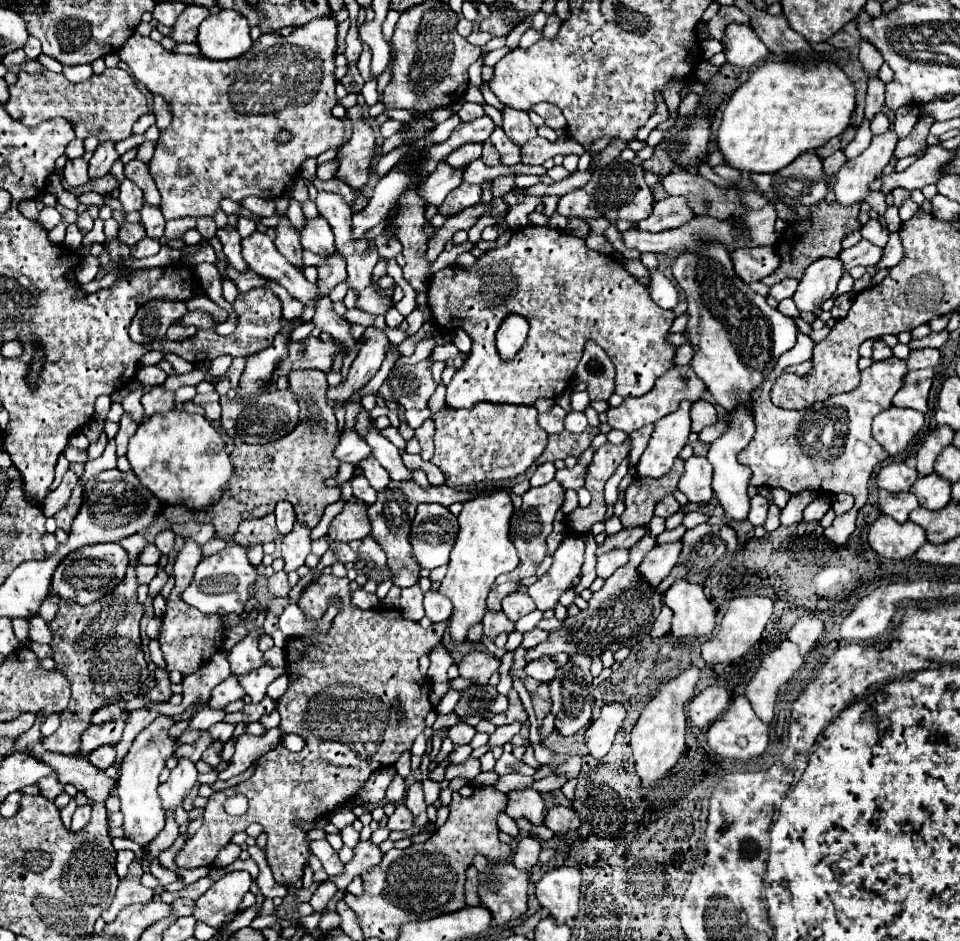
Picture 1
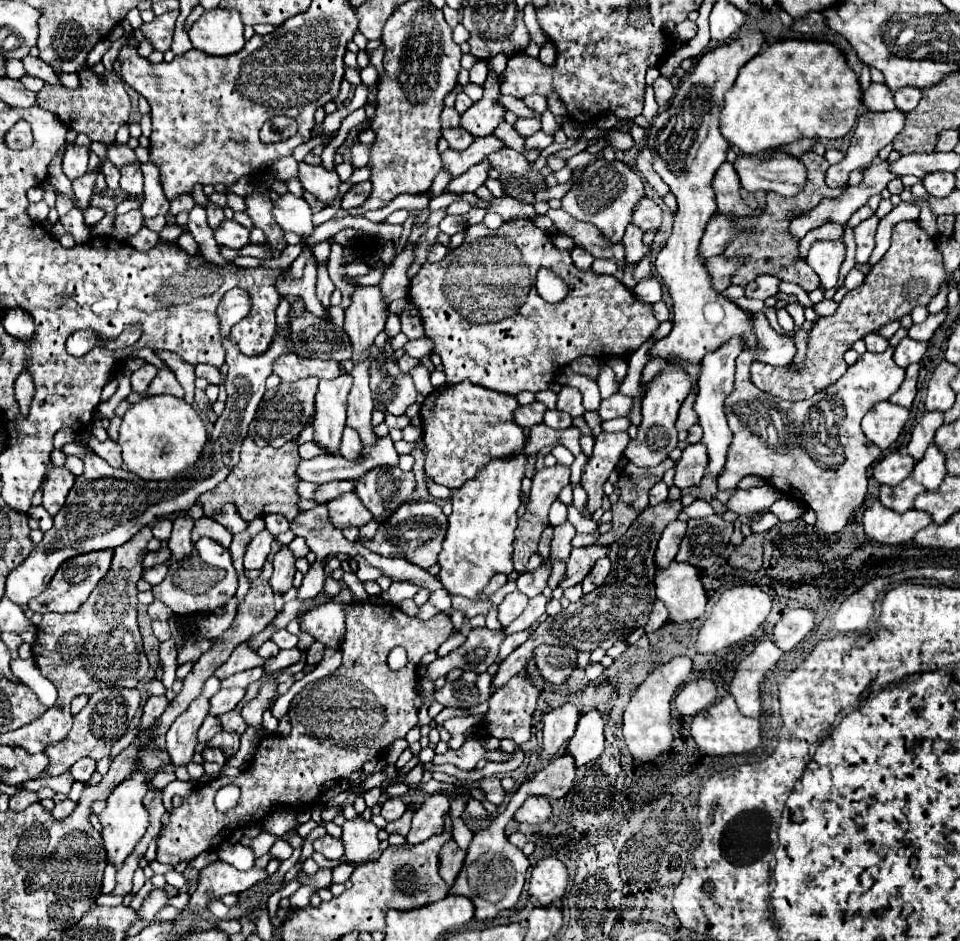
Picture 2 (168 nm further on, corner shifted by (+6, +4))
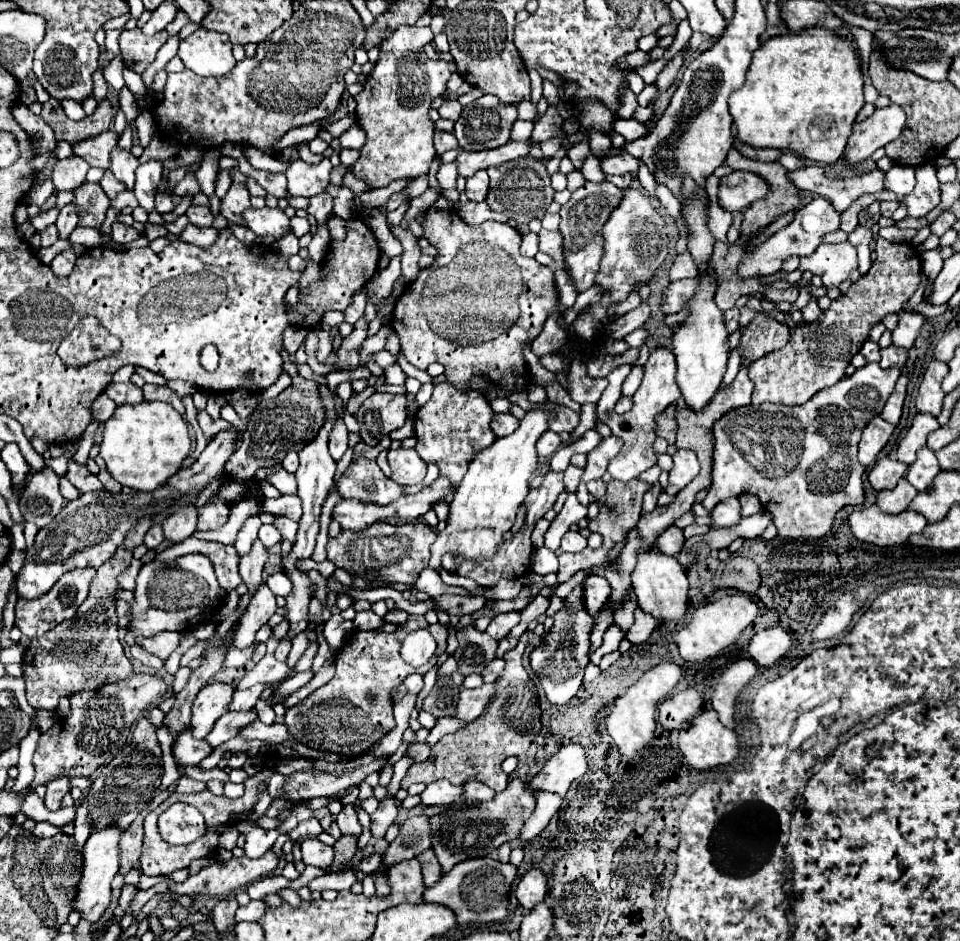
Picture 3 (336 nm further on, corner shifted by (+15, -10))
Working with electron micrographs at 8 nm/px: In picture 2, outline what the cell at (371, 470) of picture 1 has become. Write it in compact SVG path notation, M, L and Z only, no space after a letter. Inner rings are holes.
M346 427L344 435L342 435L342 445L340 445L340 455L344 459L360 459L362 457L362 441L358 437L358 433L354 433L354 429Z

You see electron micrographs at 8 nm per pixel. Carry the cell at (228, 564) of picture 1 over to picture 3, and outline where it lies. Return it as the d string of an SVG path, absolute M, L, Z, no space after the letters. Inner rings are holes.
M185 555L175 561L145 563L137 575L135 599L129 603L129 631L153 637L161 631L187 631L209 621L223 605L225 591L217 583L215 569L205 555Z

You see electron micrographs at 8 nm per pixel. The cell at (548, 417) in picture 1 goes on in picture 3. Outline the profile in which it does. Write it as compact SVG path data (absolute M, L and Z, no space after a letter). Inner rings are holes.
M495 413L493 421L491 421L491 429L497 437L505 437L517 429L517 423L519 423L519 419L515 419L509 413Z

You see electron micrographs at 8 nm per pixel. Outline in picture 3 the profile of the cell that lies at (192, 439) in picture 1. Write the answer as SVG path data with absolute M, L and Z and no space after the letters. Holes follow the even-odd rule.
M143 401L137 405L119 405L105 423L99 457L105 461L113 479L133 491L155 491L165 479L173 477L191 449L187 423L163 401Z

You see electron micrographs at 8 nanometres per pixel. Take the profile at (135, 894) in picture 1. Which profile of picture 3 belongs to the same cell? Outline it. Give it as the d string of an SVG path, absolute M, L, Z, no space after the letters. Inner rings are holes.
M143 813L129 825L129 829L121 835L121 859L119 859L119 873L125 875L141 857L143 845Z

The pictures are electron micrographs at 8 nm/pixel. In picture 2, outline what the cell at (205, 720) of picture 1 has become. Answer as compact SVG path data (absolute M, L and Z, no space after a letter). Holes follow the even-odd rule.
M220 689L212 699L210 699L210 707L208 707L208 715L222 715L232 711L244 697L246 689Z

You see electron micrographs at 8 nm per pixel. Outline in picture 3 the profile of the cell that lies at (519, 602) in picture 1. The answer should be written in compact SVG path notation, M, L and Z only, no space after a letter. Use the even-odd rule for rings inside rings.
M511 611L511 613L501 613L497 617L491 619L487 633L489 637L493 637L495 641L501 641L505 635L509 635L509 631L519 623L519 613Z

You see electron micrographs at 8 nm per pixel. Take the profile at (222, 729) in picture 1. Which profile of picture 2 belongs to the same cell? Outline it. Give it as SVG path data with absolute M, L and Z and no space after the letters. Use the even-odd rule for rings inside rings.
M228 711L228 713L224 713L224 715L220 715L218 717L218 721L220 721L220 725L222 725L222 729L224 731L234 731L234 733L244 733L246 731L246 721L236 713L236 711Z

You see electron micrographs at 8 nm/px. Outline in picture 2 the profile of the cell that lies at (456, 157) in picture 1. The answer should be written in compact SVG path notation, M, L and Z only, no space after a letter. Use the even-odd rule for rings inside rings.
M462 127L442 129L442 137L448 141L450 149L454 149L454 151L464 151L474 141L474 137L470 133L466 133Z

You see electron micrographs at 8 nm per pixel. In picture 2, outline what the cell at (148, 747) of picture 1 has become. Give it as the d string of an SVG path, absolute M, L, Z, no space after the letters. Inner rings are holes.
M132 773L130 777L126 777L120 785L116 785L116 789L110 793L108 797L108 805L104 809L104 813L98 817L102 823L102 839L106 845L106 853L108 853L108 861L116 863L118 867L122 865L122 861L130 855L130 851L134 849L134 845L138 843L138 839L146 833L148 823L150 823L150 815L142 803L144 795L148 793L148 773Z

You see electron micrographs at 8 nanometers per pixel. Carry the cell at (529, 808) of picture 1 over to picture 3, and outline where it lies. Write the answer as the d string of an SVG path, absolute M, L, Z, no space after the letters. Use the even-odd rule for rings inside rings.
M445 779L427 785L427 789L421 793L421 805L445 805L451 801L457 801L461 797L463 787L453 787L451 783L445 783Z

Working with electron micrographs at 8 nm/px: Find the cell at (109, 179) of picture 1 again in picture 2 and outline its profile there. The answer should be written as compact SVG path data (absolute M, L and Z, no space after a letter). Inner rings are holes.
M106 159L104 163L102 163L102 167L100 167L100 171L102 171L102 175L106 177L106 185L108 185L108 189L118 189L118 179L120 179L120 171Z

